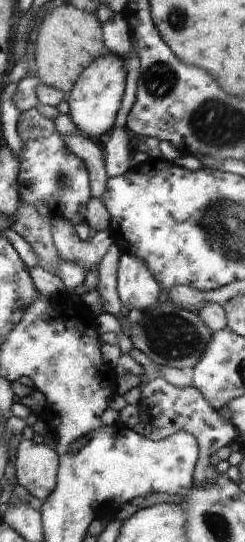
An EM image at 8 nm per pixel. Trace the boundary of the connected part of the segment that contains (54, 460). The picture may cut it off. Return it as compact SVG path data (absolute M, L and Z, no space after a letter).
M19 439L16 444L16 479L31 496L45 500L57 488L57 466L61 466L59 454L45 444L33 444Z

